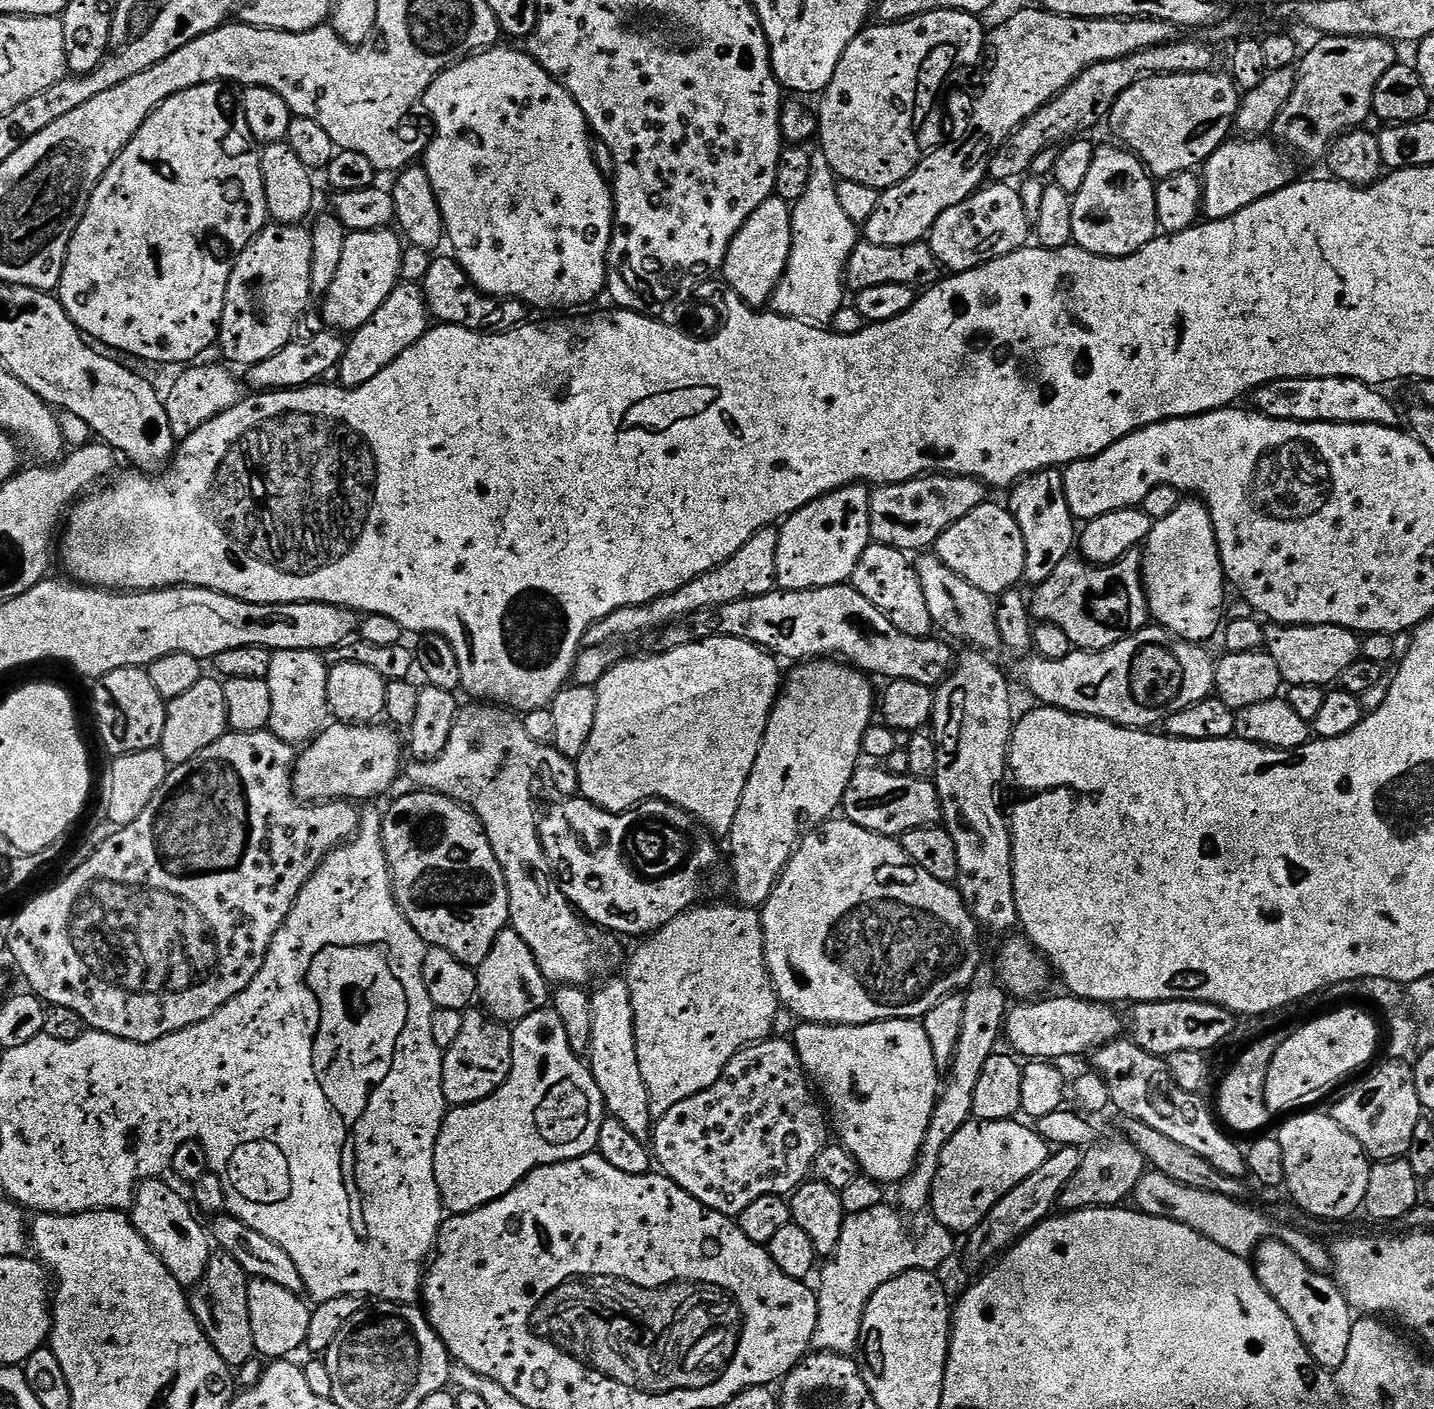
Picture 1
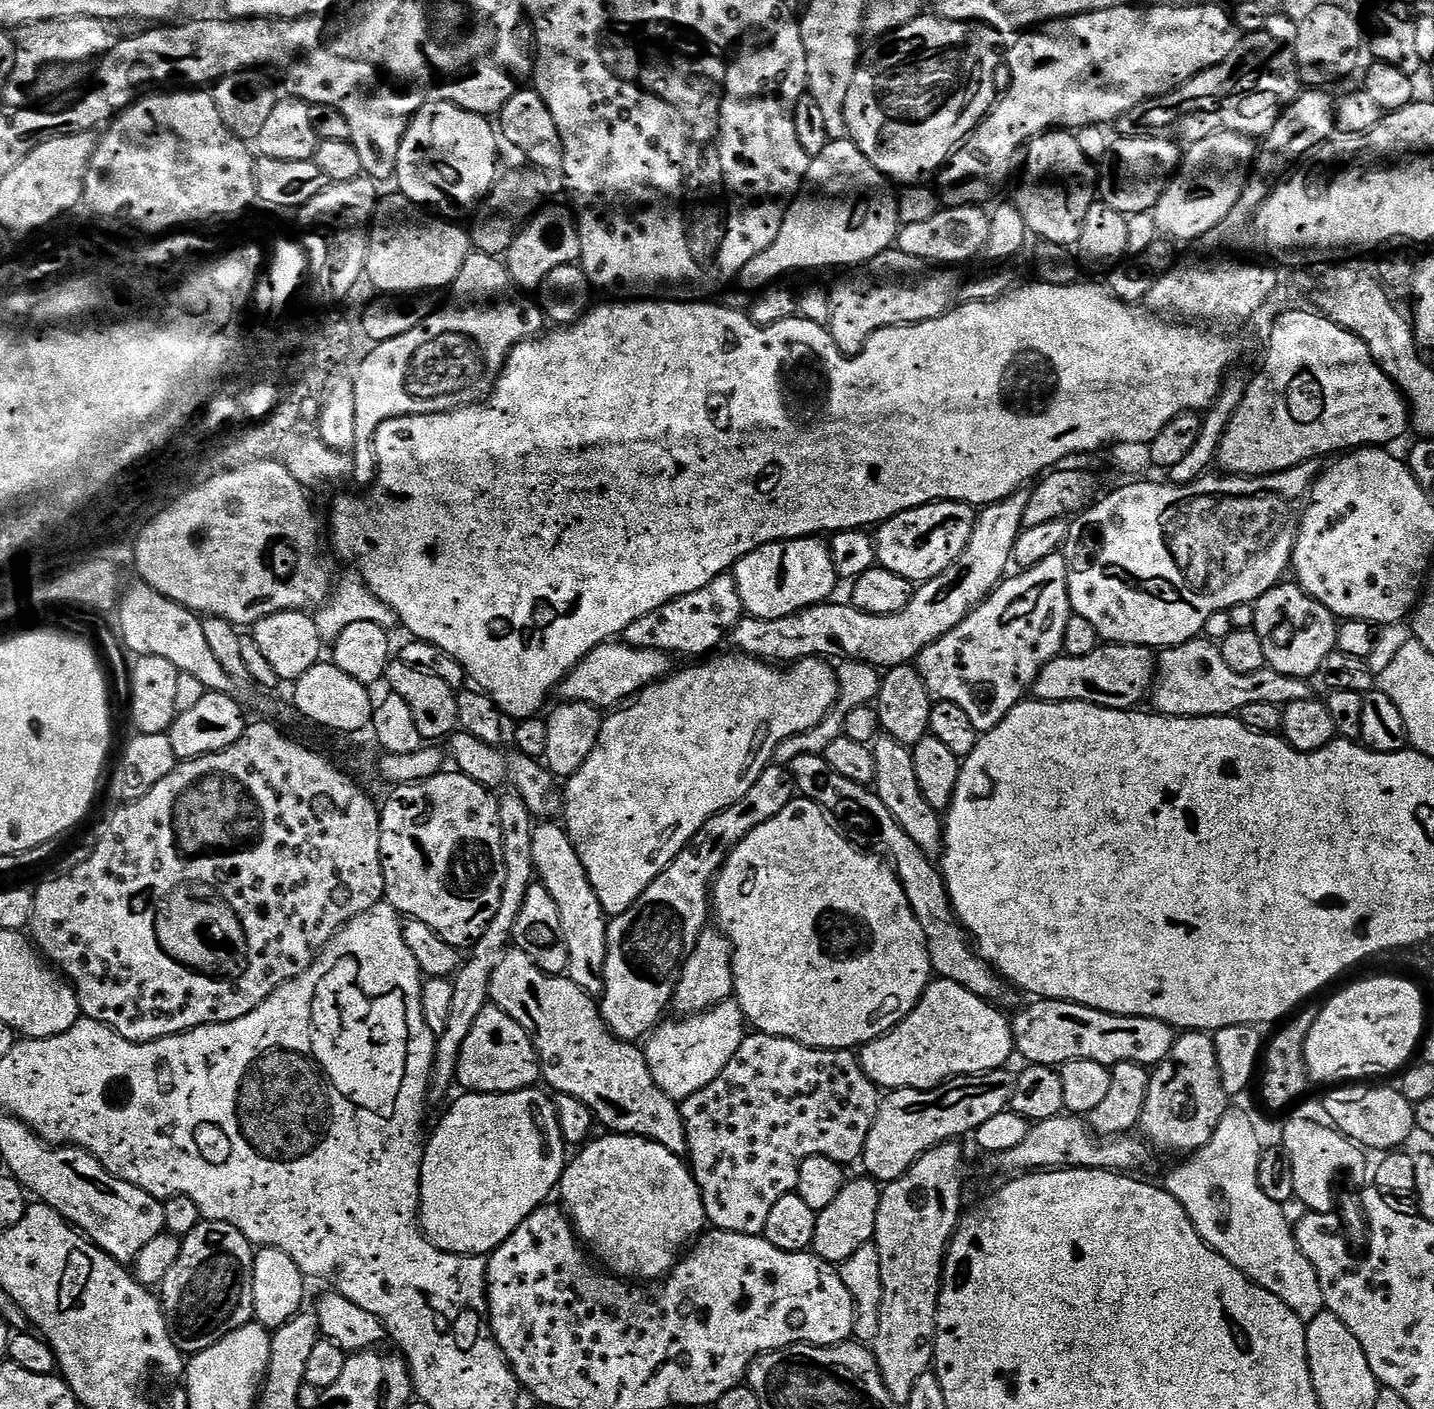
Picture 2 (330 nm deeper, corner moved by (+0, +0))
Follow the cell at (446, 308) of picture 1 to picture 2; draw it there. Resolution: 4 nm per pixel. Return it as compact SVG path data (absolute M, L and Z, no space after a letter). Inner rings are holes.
M565 203L566 205L551 204L541 207L521 227L514 242L507 250L508 273L517 289L539 289L540 283L546 278L546 274L550 274L550 270L558 270L558 266L576 264L580 259L582 242L576 229L573 209L567 203Z

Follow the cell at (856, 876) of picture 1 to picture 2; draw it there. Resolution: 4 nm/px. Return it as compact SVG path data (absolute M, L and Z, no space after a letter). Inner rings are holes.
M793 798L786 810L782 810L782 814L750 830L750 834L746 834L746 838L738 842L735 850L728 855L728 861L720 868L716 883L712 886L710 908L714 913L715 923L732 944L734 999L744 1012L745 1021L751 1027L753 1024L757 1033L797 1040L808 1048L856 1050L898 1026L898 1022L902 1022L902 1018L906 1018L910 1010L914 1010L934 973L922 926L918 926L918 918L906 898L903 886L900 885L895 867L883 855L867 856L866 853L859 852L842 833L836 832L837 825L824 816L827 816L825 809L813 800Z

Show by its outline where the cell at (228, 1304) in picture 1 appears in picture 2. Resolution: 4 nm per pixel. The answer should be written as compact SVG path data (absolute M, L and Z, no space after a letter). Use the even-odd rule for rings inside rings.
M201 1219L200 1225L194 1230L190 1230L188 1236L183 1237L180 1245L180 1253L178 1254L178 1262L174 1262L174 1266L170 1266L170 1274L166 1274L162 1285L162 1303L164 1305L164 1316L168 1320L168 1329L172 1335L172 1341L180 1347L180 1351L185 1354L195 1354L206 1350L210 1346L214 1346L218 1342L222 1342L222 1338L226 1338L226 1334L230 1334L234 1330L238 1330L242 1326L253 1323L254 1320L254 1258L256 1252L254 1246L244 1237L242 1230L238 1230L234 1226L230 1226L226 1222L218 1222L217 1220Z

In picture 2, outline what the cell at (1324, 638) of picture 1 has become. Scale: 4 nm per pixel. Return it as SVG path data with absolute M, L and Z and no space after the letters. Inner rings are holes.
M1281 582L1272 588L1254 605L1252 620L1254 631L1262 642L1267 667L1278 670L1278 674L1312 678L1317 675L1326 654L1337 651L1337 617L1333 616L1322 602L1300 589L1295 582Z

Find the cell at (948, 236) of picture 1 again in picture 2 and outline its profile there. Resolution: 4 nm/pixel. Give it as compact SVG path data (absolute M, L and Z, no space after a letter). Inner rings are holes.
M967 204L961 208L941 207L930 222L914 222L901 227L896 236L895 247L902 254L910 254L919 260L927 260L936 266L956 266L972 260L988 246L992 217L980 206Z

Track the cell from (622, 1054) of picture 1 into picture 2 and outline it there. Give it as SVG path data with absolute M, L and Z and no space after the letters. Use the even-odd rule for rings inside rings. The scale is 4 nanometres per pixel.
M560 822L537 823L533 853L539 883L550 890L550 898L558 906L558 918L562 918L562 934L568 943L566 975L593 998L599 998L604 994L606 978L609 917L602 910L602 902L598 902L598 894L594 894L594 886L590 886L586 866L582 866L582 858L578 858L578 850L574 850L574 842L570 842L568 830Z

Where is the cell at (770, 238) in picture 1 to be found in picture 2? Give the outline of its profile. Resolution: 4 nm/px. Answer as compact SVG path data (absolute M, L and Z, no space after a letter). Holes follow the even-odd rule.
M829 140L822 154L811 157L806 177L809 185L820 188L820 196L804 196L800 194L788 205L784 213L782 230L778 230L778 238L762 254L750 258L746 266L742 266L738 277L743 291L748 294L759 294L771 288L783 278L787 272L808 272L811 268L848 268L851 264L864 266L876 259L878 254L889 251L895 245L896 236L901 230L900 202L897 193L892 193L893 185L887 176L866 158L852 141Z

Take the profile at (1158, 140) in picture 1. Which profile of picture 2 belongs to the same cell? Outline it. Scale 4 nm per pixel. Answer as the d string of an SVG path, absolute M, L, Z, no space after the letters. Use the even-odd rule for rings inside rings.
M1160 134L1128 135L1132 136L1117 138L1110 154L1106 154L1098 168L1099 199L1110 210L1118 211L1124 217L1152 212L1164 193L1165 181L1179 168L1182 159L1181 145L1175 139L1163 140Z

